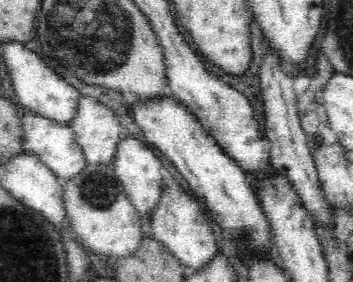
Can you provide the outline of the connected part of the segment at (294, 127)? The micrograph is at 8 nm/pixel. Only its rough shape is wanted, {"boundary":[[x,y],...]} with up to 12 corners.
{"boundary":[[266,53],[260,71],[270,163],[315,231],[334,233],[293,77]]}

